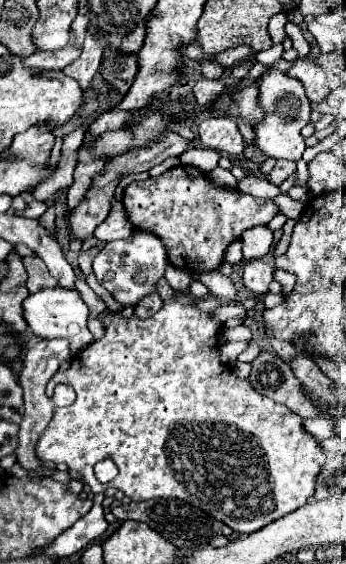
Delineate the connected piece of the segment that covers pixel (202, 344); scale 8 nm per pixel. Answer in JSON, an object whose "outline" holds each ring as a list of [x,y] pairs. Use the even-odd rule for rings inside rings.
{"outline":[[[175,293],[169,301],[163,301],[163,307],[149,319],[131,317],[129,321],[125,321],[121,315],[111,315],[111,313],[105,315],[103,317],[105,337],[99,341],[93,341],[87,349],[83,349],[79,355],[75,355],[75,359],[71,361],[71,367],[67,371],[57,371],[51,377],[51,381],[47,383],[47,397],[51,397],[51,389],[57,383],[69,383],[75,389],[77,399],[69,407],[55,409],[55,415],[51,419],[47,431],[37,441],[35,449],[37,449],[37,455],[41,457],[43,463],[55,463],[55,465],[65,463],[71,471],[77,471],[81,475],[81,481],[87,483],[93,493],[99,493],[99,491],[103,493],[107,487],[115,487],[115,489],[121,489],[133,501],[145,501],[145,499],[155,499],[155,497],[183,499],[183,501],[203,509],[211,517],[227,523],[227,527],[231,527],[235,533],[249,535],[249,533],[255,533],[255,531],[263,529],[265,525],[281,519],[283,515],[293,513],[301,505],[305,505],[307,499],[315,491],[315,477],[327,459],[325,459],[325,453],[319,447],[317,439],[311,437],[309,433],[303,433],[303,427],[301,427],[303,419],[299,415],[291,413],[285,405],[279,405],[279,403],[259,395],[249,385],[247,379],[237,379],[231,373],[231,367],[219,363],[219,359],[217,359],[217,335],[221,331],[221,323],[213,321],[209,317],[209,313],[203,313],[203,311],[191,307],[191,303],[193,303],[193,297],[189,297],[187,293]],[[103,457],[111,457],[115,461],[115,465],[119,467],[119,475],[107,485],[101,485],[97,481],[93,470],[93,465],[97,461],[101,461]]]}

